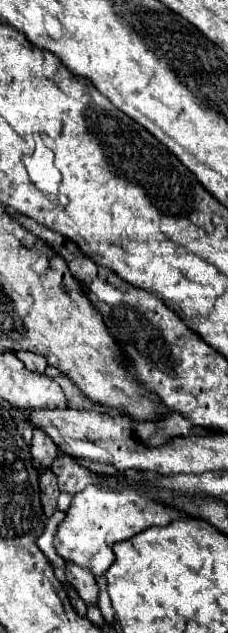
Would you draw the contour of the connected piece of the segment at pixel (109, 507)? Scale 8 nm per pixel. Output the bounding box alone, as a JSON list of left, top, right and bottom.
[55,486,189,576]

